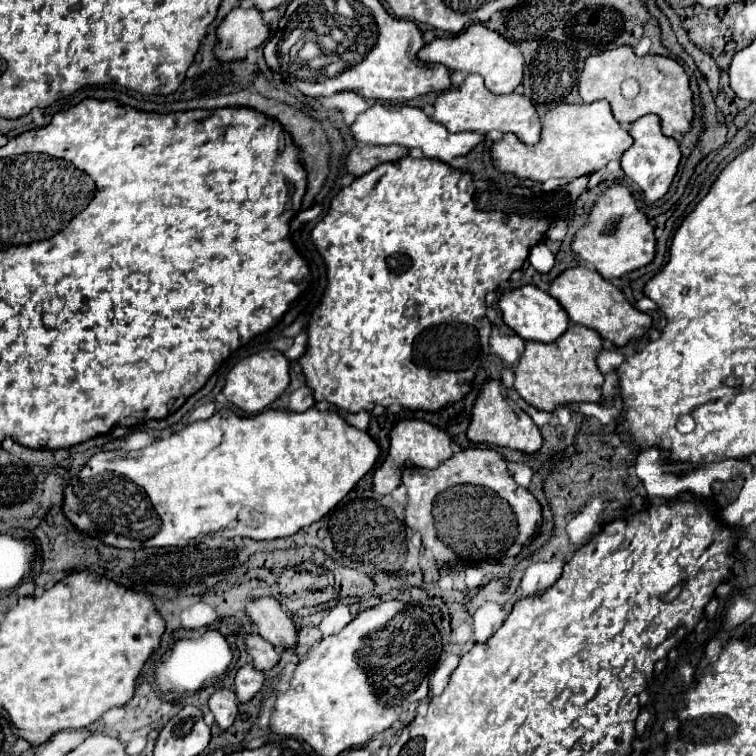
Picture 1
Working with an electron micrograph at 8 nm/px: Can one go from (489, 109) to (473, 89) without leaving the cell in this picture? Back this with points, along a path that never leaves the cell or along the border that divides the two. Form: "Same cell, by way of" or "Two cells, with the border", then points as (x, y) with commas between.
Same cell, by way of (483, 95)

